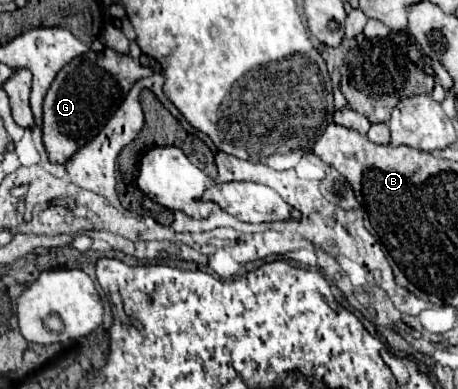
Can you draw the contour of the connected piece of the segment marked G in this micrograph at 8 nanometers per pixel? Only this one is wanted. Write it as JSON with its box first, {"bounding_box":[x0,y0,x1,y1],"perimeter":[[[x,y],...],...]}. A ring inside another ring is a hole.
{"bounding_box":[43,48,151,164],"perimeter":[[[105,48],[99,54],[87,52],[61,68],[43,102],[43,142],[49,160],[65,164],[67,158],[91,138],[91,134],[97,134],[103,128],[103,122],[111,118],[131,86],[151,74],[149,68],[135,62],[129,54],[119,54],[111,48]]]}

